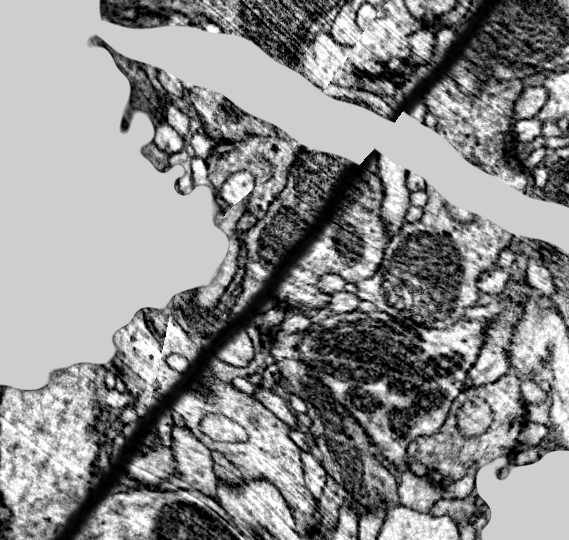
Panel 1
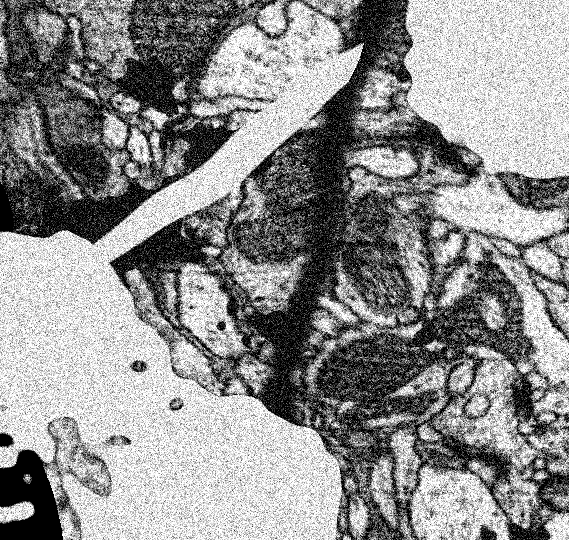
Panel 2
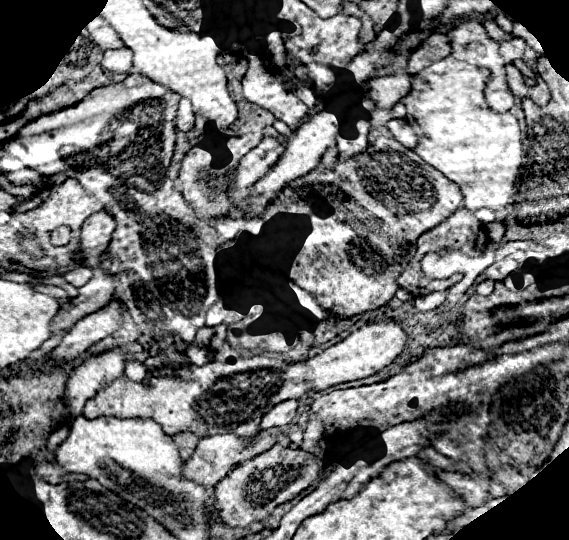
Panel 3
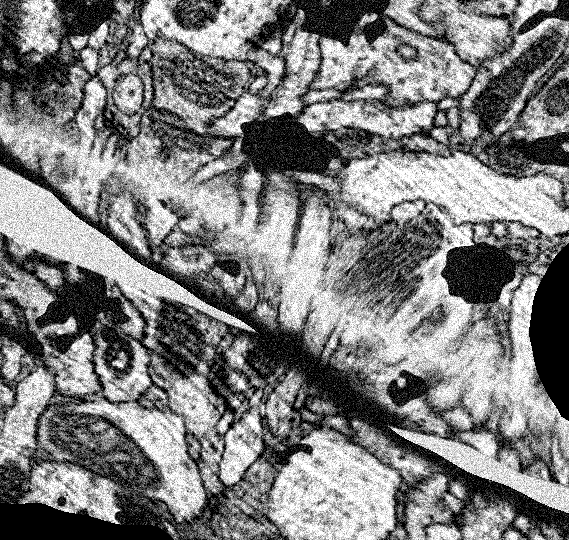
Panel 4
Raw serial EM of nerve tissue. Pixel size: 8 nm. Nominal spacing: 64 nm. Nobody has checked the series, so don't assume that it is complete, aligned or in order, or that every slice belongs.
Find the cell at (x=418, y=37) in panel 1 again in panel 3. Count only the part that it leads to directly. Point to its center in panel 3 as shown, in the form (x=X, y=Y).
(x=385, y=89)

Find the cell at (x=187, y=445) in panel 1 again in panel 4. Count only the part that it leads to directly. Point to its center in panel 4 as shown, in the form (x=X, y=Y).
(x=126, y=382)

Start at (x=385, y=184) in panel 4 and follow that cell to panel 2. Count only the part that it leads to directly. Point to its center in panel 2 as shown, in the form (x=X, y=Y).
(x=487, y=207)

